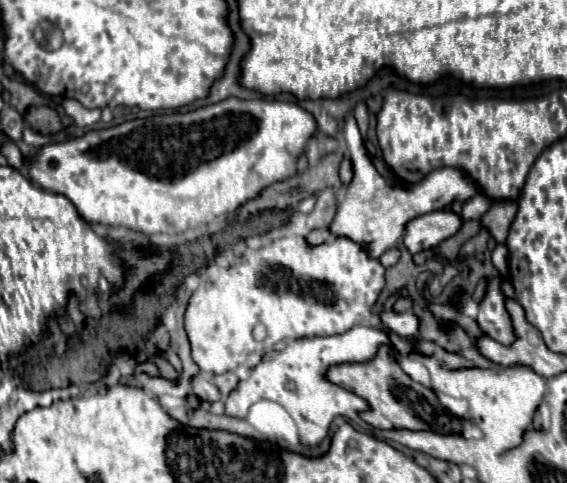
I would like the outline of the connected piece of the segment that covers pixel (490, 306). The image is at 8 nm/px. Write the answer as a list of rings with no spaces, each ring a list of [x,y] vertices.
[[[488,278],[486,292],[478,302],[476,318],[484,336],[490,336],[496,342],[512,344],[516,340],[510,314],[506,310],[506,298],[500,290],[500,278]]]

